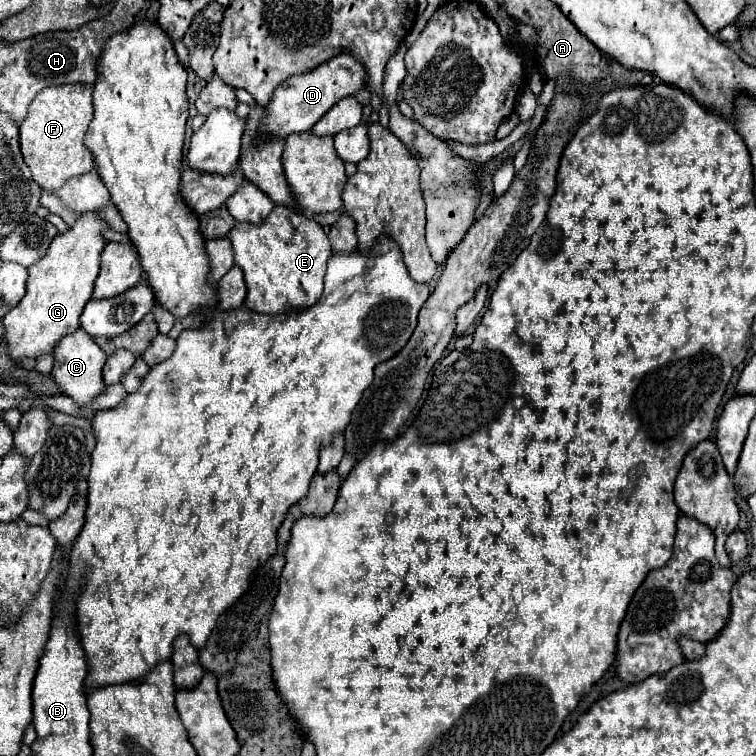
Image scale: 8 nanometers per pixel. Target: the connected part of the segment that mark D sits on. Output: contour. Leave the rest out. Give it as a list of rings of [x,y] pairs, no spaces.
[[[341,53],[311,71],[285,79],[265,107],[265,115],[257,127],[257,133],[261,133],[261,139],[287,139],[291,133],[309,131],[339,99],[355,95],[363,87],[365,67],[349,53]]]

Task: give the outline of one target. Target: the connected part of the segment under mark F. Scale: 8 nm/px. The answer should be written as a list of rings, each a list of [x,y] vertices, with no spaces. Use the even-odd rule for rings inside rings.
[[[69,83],[47,87],[37,93],[29,105],[29,113],[19,125],[19,143],[25,163],[41,189],[57,191],[67,179],[89,173],[93,163],[91,151],[85,147],[83,137],[93,119],[93,85]]]

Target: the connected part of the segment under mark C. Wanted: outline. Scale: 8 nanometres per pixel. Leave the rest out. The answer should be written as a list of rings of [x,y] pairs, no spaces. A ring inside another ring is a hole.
[[[79,329],[77,333],[61,339],[61,343],[57,343],[53,355],[55,355],[55,369],[51,375],[53,375],[55,383],[61,387],[61,391],[65,395],[69,395],[79,407],[91,403],[95,397],[99,397],[105,391],[101,371],[103,371],[107,355],[89,335],[85,335],[85,331]]]

